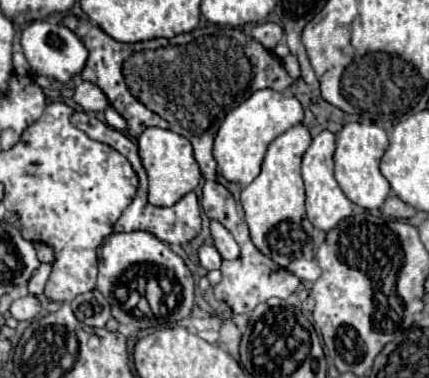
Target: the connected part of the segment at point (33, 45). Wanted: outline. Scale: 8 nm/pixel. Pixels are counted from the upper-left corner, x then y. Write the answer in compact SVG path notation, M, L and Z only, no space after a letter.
M35 20L23 30L21 46L23 46L23 54L35 74L55 78L59 82L67 82L71 76L79 74L79 70L83 70L83 64L87 60L87 48L67 26L49 24L45 20Z

